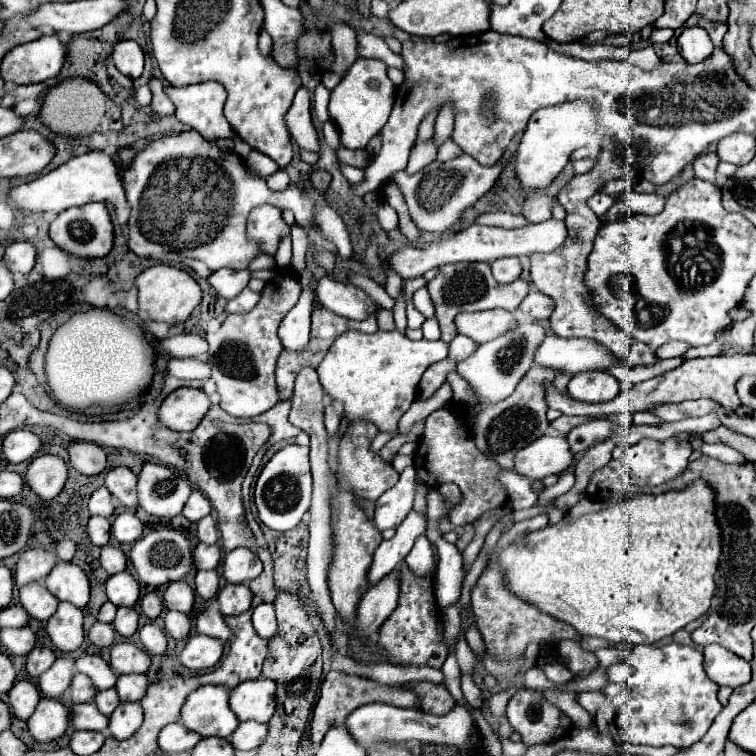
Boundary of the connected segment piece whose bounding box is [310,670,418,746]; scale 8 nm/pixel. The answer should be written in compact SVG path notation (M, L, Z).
M328 672L324 676L324 682L320 686L320 698L314 706L312 712L312 734L310 740L314 746L318 746L324 738L324 734L332 728L332 726L342 726L346 722L346 716L356 710L358 706L370 704L370 702L384 702L384 704L392 704L392 706L400 706L400 708L416 708L418 706L418 698L416 694L402 690L402 688L392 688L380 682L374 682L370 678L362 678L362 676L350 676L350 674L342 674L342 672Z

